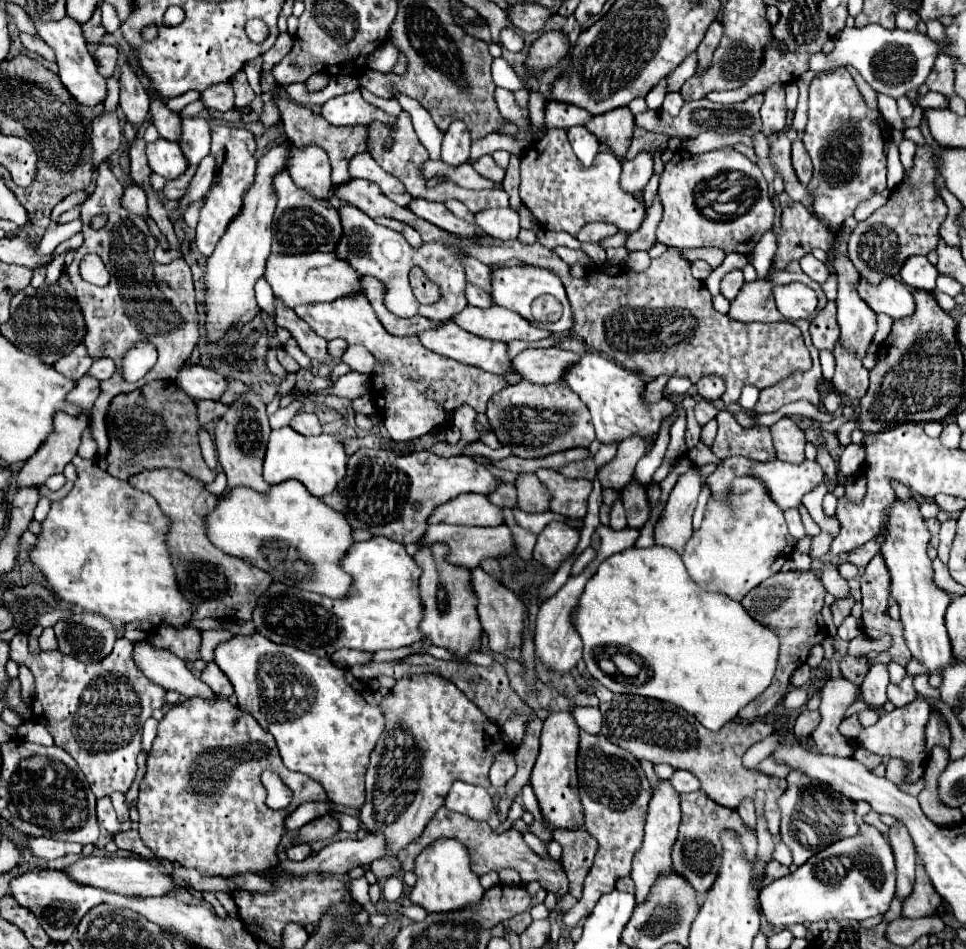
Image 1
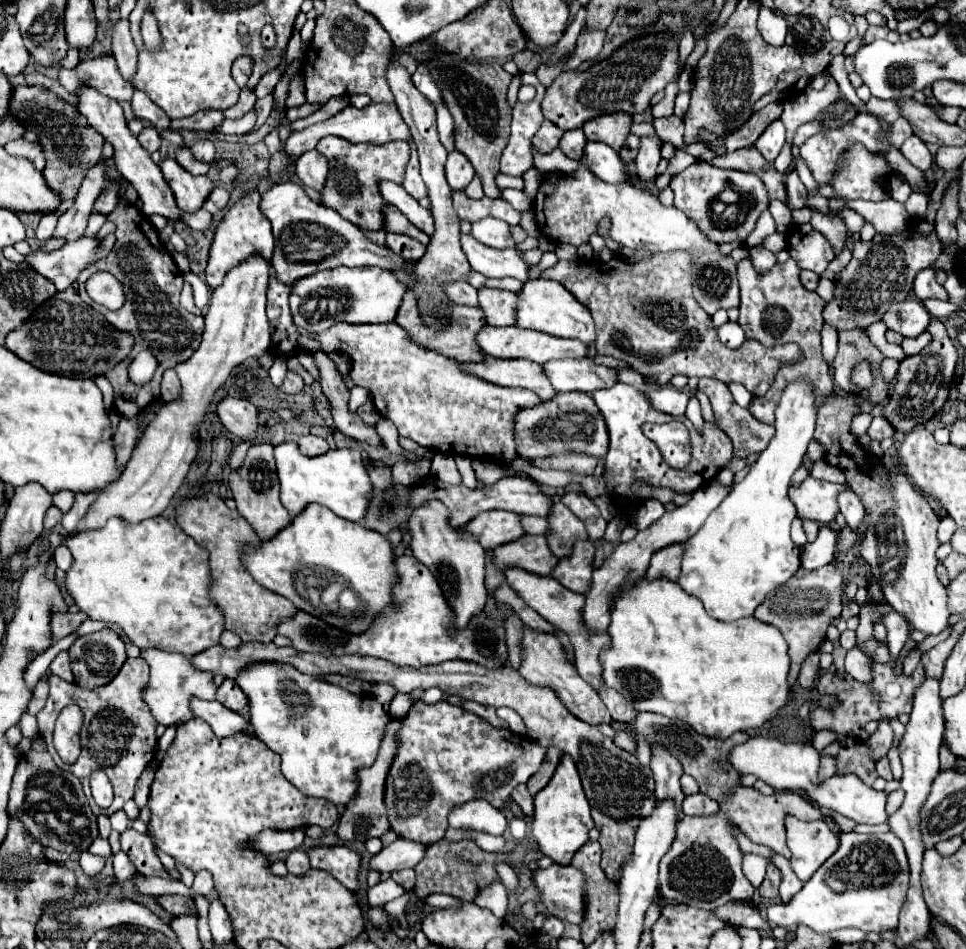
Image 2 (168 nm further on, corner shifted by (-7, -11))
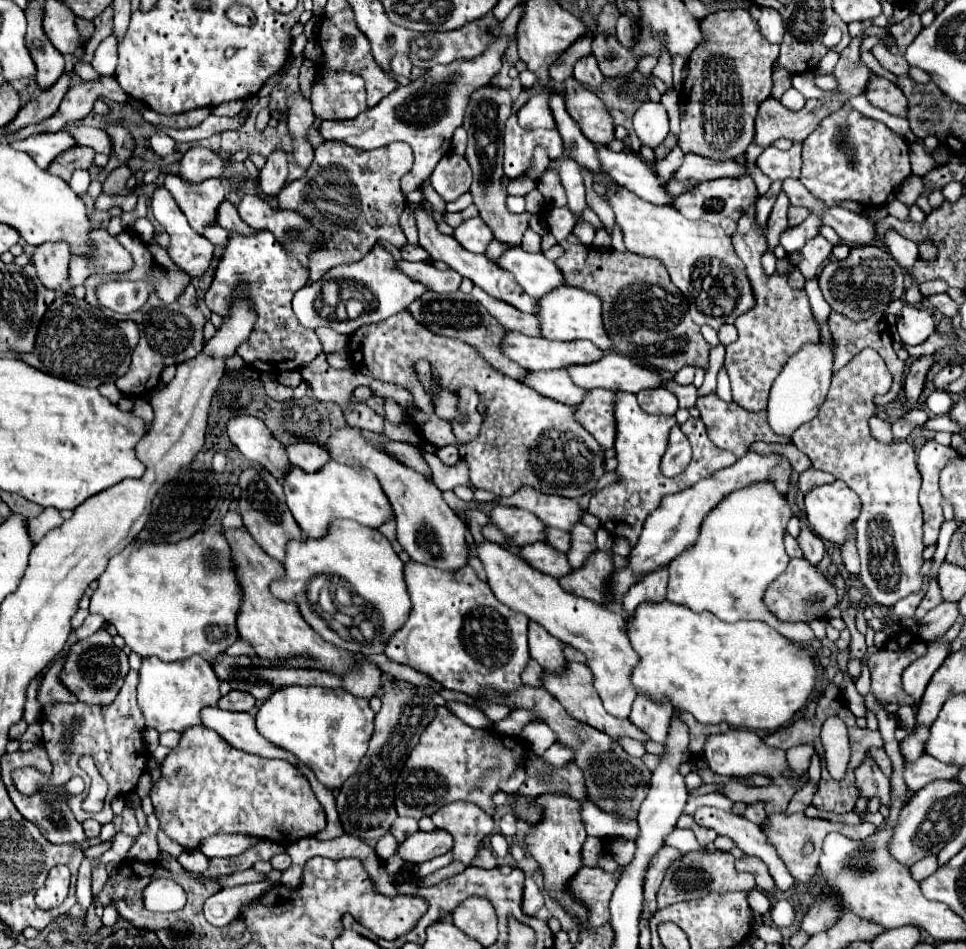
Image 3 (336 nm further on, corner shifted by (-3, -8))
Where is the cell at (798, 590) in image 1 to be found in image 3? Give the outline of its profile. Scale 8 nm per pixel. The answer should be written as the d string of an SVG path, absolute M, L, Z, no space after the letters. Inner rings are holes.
M791 559L787 571L779 575L769 587L763 597L763 603L767 609L785 623L811 623L813 619L823 619L825 613L833 607L837 607L839 597L833 581L829 581L817 565L809 563L807 559Z

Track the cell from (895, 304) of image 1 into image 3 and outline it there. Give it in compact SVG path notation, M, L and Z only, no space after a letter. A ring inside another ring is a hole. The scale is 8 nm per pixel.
M905 303L905 307L897 313L897 331L905 345L919 345L935 331L933 315Z

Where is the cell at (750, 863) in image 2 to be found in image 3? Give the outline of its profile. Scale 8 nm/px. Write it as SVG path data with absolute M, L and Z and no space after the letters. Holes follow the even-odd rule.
M751 889L751 891L747 891L747 897L749 897L751 909L755 909L755 911L759 911L759 913L767 913L767 911L769 911L771 901L769 901L769 897L767 897L765 893L761 893L761 891L757 891L757 889Z

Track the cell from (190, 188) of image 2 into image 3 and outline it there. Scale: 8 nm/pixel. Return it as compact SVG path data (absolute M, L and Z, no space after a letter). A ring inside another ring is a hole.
M175 173L165 175L165 187L175 197L179 209L185 213L189 225L203 235L203 225L215 221L219 203L225 199L225 185L221 179L205 179L191 183Z

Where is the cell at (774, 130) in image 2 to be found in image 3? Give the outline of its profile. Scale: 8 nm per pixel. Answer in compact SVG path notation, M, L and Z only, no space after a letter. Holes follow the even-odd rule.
M793 142L788 150L777 149L775 145L767 145L763 149L763 153L757 159L757 167L771 179L787 179L799 177L799 169L801 169L801 151L802 144Z

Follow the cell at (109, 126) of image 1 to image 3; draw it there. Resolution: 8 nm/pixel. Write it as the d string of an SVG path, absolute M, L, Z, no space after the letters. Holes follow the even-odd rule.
M65 241L43 243L33 253L33 265L45 287L71 293L73 287L67 283L67 265L69 265L69 245Z

